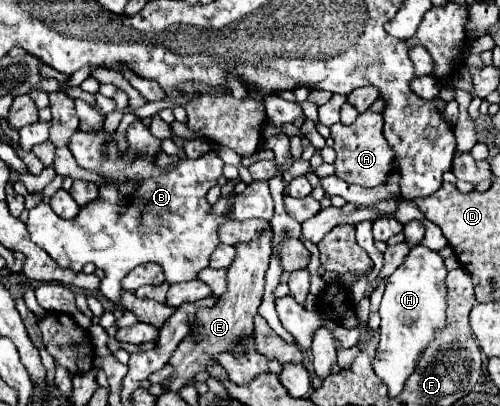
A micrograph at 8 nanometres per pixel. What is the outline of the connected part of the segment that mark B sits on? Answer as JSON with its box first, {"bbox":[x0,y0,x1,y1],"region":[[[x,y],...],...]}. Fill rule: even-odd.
{"bbox":[26,121,274,301],"region":[[[134,121],[130,127],[128,127],[128,143],[130,143],[130,149],[124,157],[118,157],[116,155],[116,141],[110,143],[108,147],[108,157],[102,155],[102,149],[104,149],[104,137],[94,135],[94,133],[82,133],[78,131],[68,149],[72,147],[72,155],[74,159],[78,161],[80,167],[84,169],[90,169],[90,171],[96,171],[108,179],[112,179],[114,183],[110,185],[102,185],[100,187],[100,199],[94,201],[92,205],[86,205],[84,209],[80,209],[80,215],[72,221],[64,221],[60,217],[56,217],[56,213],[52,213],[50,205],[46,203],[40,203],[36,205],[32,211],[30,211],[30,217],[26,221],[28,225],[28,231],[30,231],[30,237],[32,241],[42,247],[60,267],[64,269],[72,269],[72,271],[82,271],[82,267],[86,263],[94,263],[96,267],[104,269],[106,271],[106,279],[102,279],[102,285],[100,285],[100,291],[104,293],[106,299],[110,301],[120,301],[120,293],[122,293],[122,277],[132,271],[134,267],[142,265],[142,263],[150,263],[150,261],[156,261],[162,269],[164,269],[164,275],[166,275],[166,281],[168,283],[180,283],[180,281],[192,281],[196,279],[196,275],[208,267],[210,263],[210,255],[212,251],[216,249],[216,245],[220,243],[218,241],[218,223],[224,221],[224,219],[236,219],[236,221],[242,221],[242,219],[262,219],[262,221],[270,221],[272,215],[274,215],[274,203],[272,203],[272,195],[270,195],[270,189],[268,189],[268,183],[266,181],[253,181],[247,186],[247,188],[236,196],[235,204],[232,209],[232,213],[228,217],[224,215],[212,215],[210,213],[210,205],[206,201],[206,193],[210,187],[214,187],[218,183],[218,177],[222,177],[222,167],[224,167],[224,161],[214,153],[206,153],[202,155],[200,159],[180,159],[176,163],[176,169],[170,171],[170,173],[164,173],[160,167],[154,165],[154,157],[160,149],[160,139],[154,139],[150,129],[142,123],[142,121]],[[136,151],[142,151],[142,159],[136,159],[134,161],[134,153]],[[126,177],[140,177],[140,189],[132,195],[132,197],[122,197],[118,193],[118,187],[126,181]]]}

